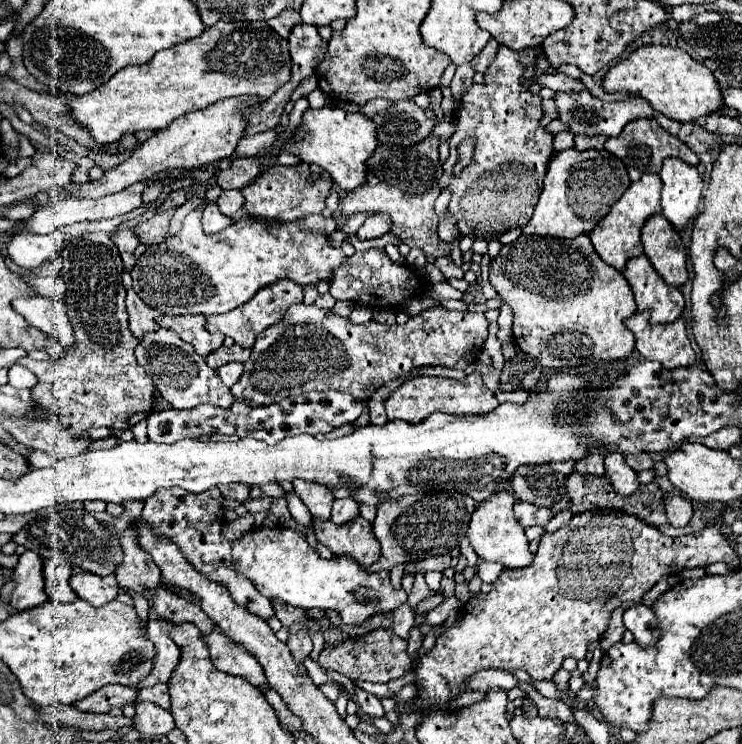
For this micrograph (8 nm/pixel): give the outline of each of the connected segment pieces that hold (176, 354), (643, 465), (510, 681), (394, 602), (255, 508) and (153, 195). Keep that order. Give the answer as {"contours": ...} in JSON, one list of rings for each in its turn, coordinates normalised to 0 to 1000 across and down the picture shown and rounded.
{"contours":[[[[216,440],[205,448],[194,448],[194,453],[183,466],[183,483],[186,483],[186,491],[191,491],[197,501],[205,507],[216,531],[235,550],[259,550],[272,542],[310,550],[315,539],[310,531],[310,523],[296,512],[294,501],[275,488],[275,483],[259,469],[259,464],[237,453],[237,448],[232,448],[224,440]]],[[[857,609],[857,612],[841,612],[841,620],[846,628],[852,628],[854,633],[865,633],[865,630],[879,630],[879,614],[873,609]]],[[[650,899],[647,905],[639,905],[636,910],[631,910],[631,915],[625,915],[625,929],[658,929],[663,923],[674,923],[679,929],[687,929],[690,923],[695,923],[698,913],[693,907],[687,907],[685,902],[674,902],[674,899]]],[[[346,708],[313,730],[313,759],[334,776],[350,800],[407,819],[450,819],[466,840],[488,837],[507,824],[526,824],[547,810],[544,792],[531,794],[523,767],[499,770],[472,749],[434,751],[412,724],[388,708]]],[[[332,671],[329,673],[329,681],[337,687],[337,690],[350,690],[350,687],[361,687],[364,684],[364,676],[367,671]]],[[[208,243],[208,246],[197,249],[197,254],[194,254],[194,259],[191,259],[191,267],[194,267],[194,273],[210,270],[210,267],[213,267],[213,262],[218,259],[218,251],[221,251],[221,246],[218,246],[218,243]]]]}

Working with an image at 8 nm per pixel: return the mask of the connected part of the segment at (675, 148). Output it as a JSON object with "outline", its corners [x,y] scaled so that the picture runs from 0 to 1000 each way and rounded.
{"outline":[[[857,160],[852,165],[846,165],[836,181],[822,184],[817,190],[814,200],[819,206],[836,211],[836,216],[841,216],[852,243],[860,243],[868,233],[889,233],[895,211],[914,211],[914,214],[925,216],[927,222],[941,222],[938,206],[933,206],[914,184],[906,184],[900,176],[895,176],[884,160]]]}

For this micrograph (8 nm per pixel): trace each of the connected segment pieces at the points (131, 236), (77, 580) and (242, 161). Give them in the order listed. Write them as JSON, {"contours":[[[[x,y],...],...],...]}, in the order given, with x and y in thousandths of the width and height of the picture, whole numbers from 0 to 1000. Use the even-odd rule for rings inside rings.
{"contours":[[[[156,308],[151,313],[151,324],[156,327],[159,337],[162,337],[162,345],[167,351],[167,359],[175,362],[181,356],[181,335],[186,332],[186,321],[183,321],[183,313],[181,308]]],[[[108,767],[108,770],[97,773],[94,786],[97,786],[100,797],[105,797],[105,802],[113,802],[127,816],[143,813],[159,800],[159,786],[156,786],[154,773],[148,773],[148,776],[129,776],[127,770]]],[[[315,211],[313,224],[296,230],[291,246],[299,254],[326,254],[350,235],[350,219],[345,211]]]]}

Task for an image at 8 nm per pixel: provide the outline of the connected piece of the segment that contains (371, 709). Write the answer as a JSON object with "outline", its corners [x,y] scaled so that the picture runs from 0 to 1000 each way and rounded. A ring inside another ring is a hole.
{"outline":[[[482,926],[482,945],[485,945],[485,950],[499,961],[499,964],[518,964],[518,950],[515,950],[515,945],[512,945],[512,940],[509,937],[504,937],[504,934],[499,934],[499,931],[493,931],[491,926]]]}

